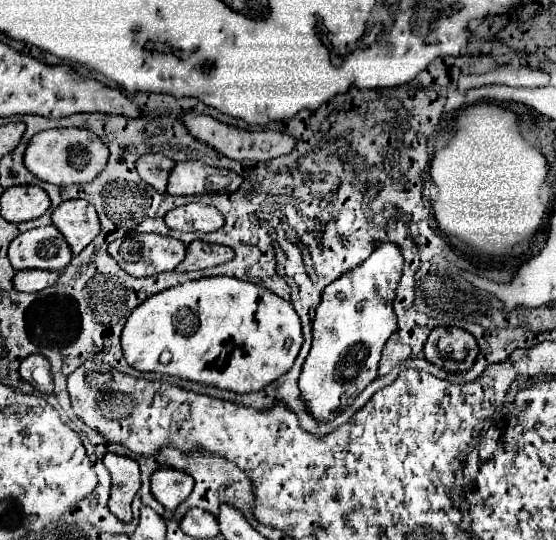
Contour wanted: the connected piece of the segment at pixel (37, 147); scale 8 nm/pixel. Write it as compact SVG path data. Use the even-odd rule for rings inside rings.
M46 129L30 139L24 151L26 169L54 185L74 185L92 181L108 161L108 147L88 129Z

